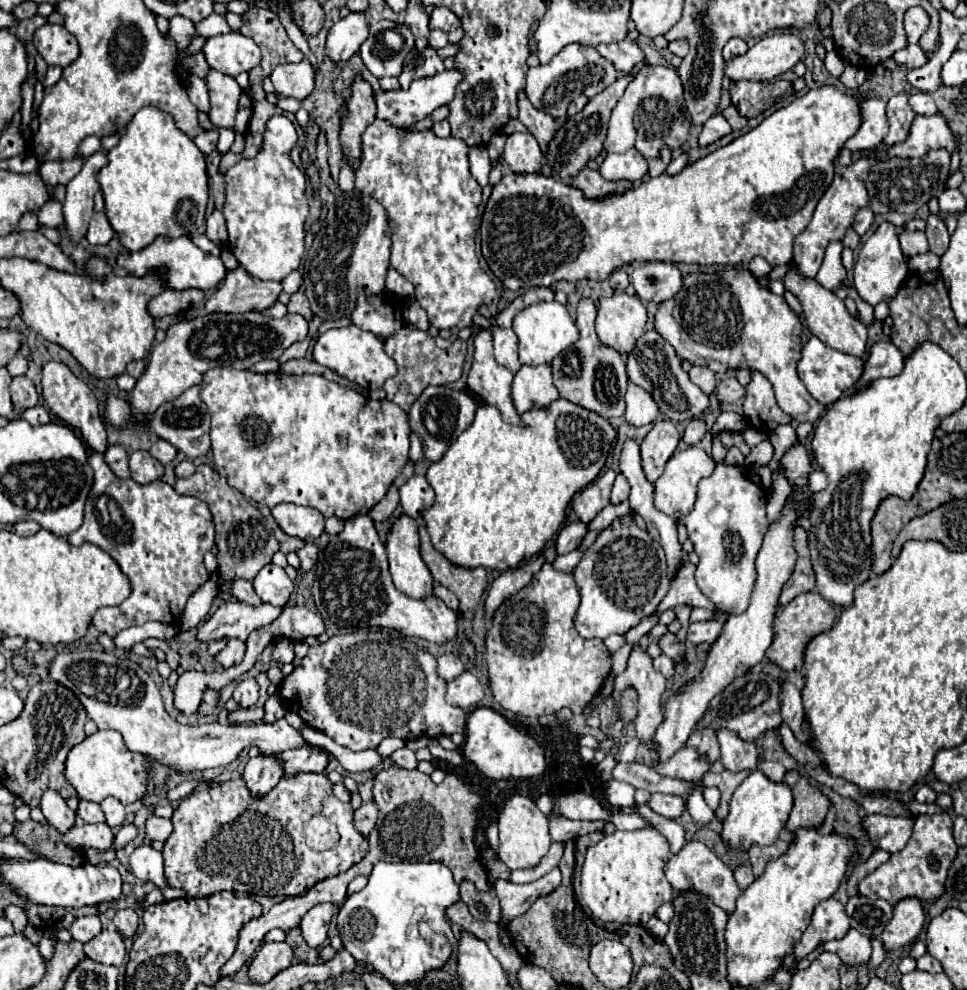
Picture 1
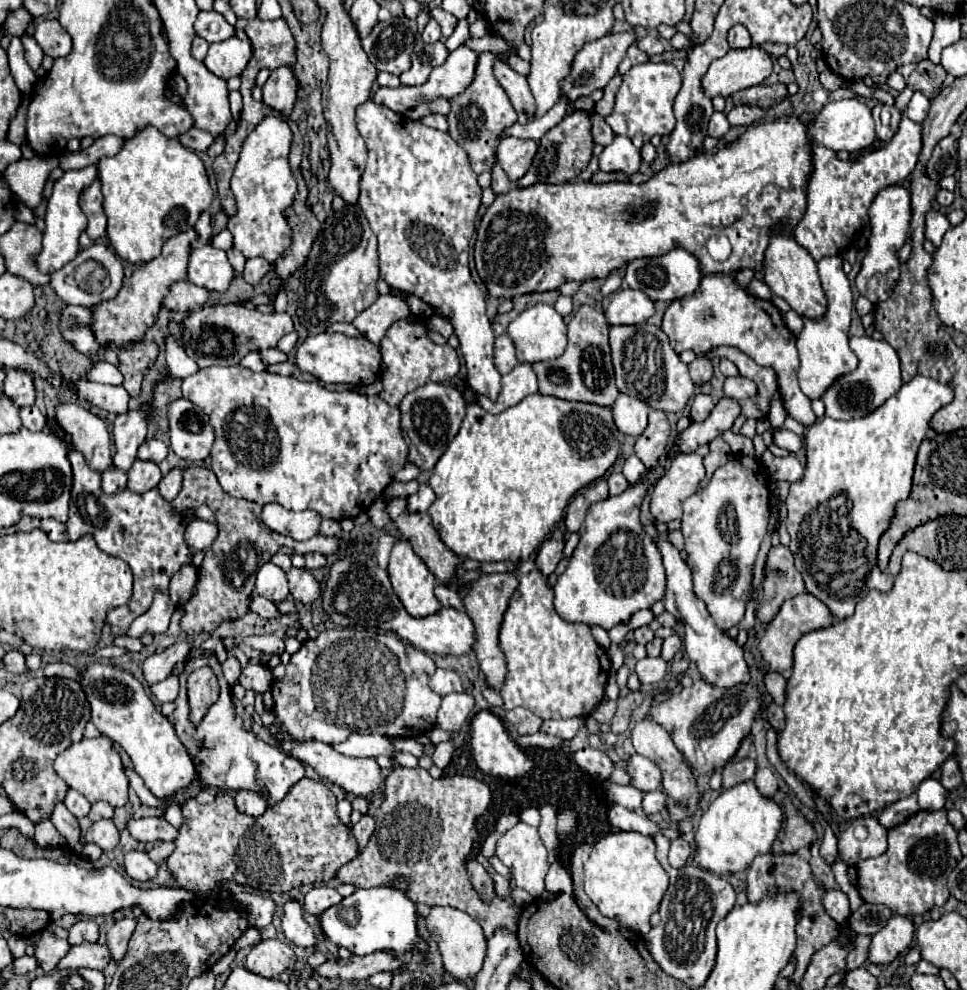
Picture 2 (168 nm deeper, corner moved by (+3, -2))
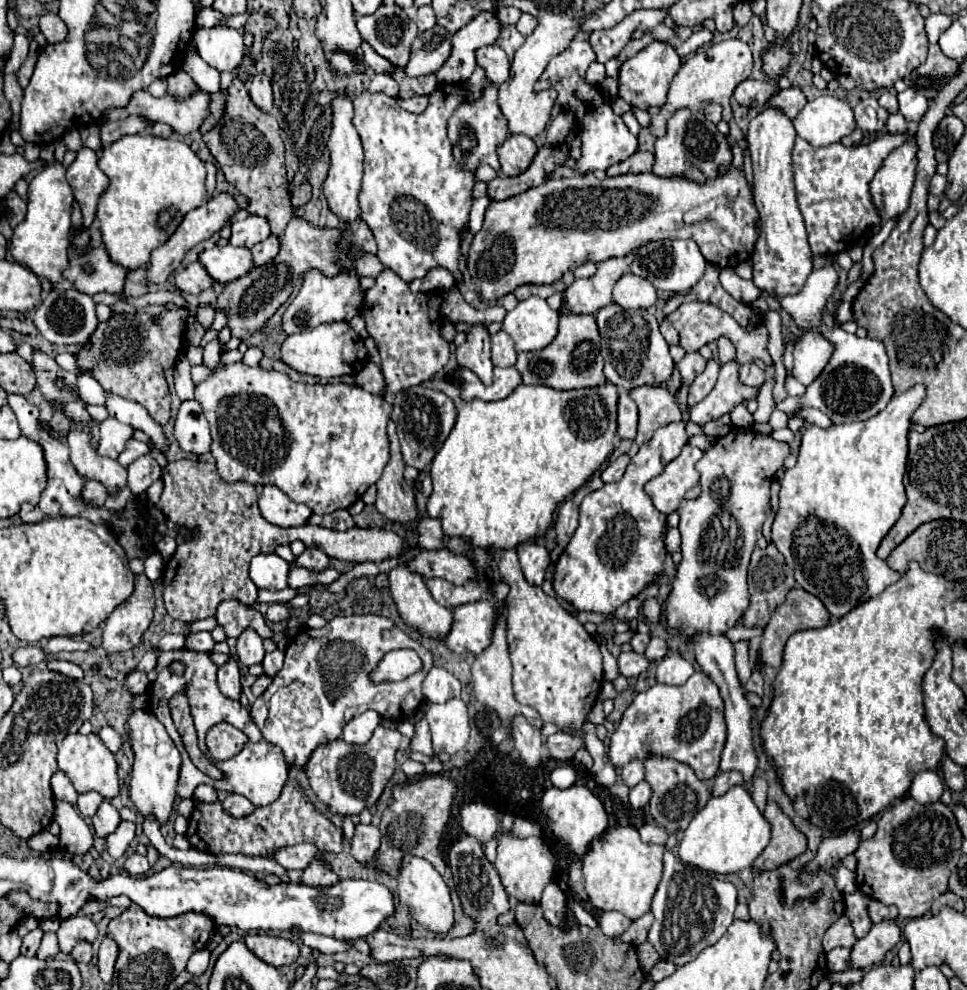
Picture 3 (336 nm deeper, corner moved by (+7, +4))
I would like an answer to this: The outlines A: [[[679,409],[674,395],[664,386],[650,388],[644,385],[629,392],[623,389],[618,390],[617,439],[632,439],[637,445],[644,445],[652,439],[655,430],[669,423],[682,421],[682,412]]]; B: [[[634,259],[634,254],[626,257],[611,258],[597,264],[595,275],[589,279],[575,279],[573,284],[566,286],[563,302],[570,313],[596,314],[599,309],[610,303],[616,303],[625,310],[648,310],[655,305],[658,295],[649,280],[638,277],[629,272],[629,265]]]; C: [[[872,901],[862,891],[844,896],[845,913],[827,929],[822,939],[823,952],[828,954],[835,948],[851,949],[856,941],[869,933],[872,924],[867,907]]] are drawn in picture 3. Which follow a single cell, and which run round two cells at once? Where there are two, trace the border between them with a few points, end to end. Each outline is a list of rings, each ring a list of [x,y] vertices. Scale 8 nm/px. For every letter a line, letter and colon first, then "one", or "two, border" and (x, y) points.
A: two, border (628, 392), (637, 408), (637, 428), (634, 439)
B: two, border (629, 272), (613, 286), (611, 292), (612, 301)
C: two, border (844, 913), (850, 921), (854, 937), (857, 940)

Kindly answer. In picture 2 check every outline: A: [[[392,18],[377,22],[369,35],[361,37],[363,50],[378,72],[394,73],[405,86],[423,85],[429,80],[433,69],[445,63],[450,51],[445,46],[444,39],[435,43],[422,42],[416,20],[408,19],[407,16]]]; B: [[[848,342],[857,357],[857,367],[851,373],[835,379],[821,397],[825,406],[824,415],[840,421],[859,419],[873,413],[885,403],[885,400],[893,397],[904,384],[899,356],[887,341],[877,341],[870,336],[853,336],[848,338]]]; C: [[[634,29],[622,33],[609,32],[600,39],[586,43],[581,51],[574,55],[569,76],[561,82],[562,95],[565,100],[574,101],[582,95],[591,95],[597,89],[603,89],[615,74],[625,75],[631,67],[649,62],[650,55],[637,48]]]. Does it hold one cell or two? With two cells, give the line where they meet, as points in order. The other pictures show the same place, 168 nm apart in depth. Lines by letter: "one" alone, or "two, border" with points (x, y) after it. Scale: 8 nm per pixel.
A: two, border (419, 39), (413, 45), (409, 68), (400, 76)
B: one
C: two, border (635, 44), (633, 43), (625, 51), (625, 56), (620, 61), (617, 72)

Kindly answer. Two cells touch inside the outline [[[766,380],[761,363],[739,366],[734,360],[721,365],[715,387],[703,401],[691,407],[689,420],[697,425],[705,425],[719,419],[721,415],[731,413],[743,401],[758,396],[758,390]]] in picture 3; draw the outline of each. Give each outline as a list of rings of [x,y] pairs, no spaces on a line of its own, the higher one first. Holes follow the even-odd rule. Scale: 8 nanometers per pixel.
[[[736,360],[721,365],[715,387],[703,401],[691,407],[689,420],[697,425],[705,425],[731,413],[743,401],[758,396],[758,388],[750,388],[738,381],[738,367]]]
[[[761,363],[744,364],[738,367],[738,381],[742,385],[760,389],[766,380],[765,369]]]

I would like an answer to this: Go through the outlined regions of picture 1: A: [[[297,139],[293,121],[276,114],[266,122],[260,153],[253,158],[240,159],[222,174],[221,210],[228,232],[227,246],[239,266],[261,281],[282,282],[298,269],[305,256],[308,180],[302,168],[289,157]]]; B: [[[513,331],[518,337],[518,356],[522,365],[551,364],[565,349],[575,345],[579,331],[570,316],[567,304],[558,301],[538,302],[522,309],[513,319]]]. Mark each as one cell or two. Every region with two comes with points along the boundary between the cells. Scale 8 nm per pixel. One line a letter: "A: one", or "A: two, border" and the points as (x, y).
A: one
B: one

